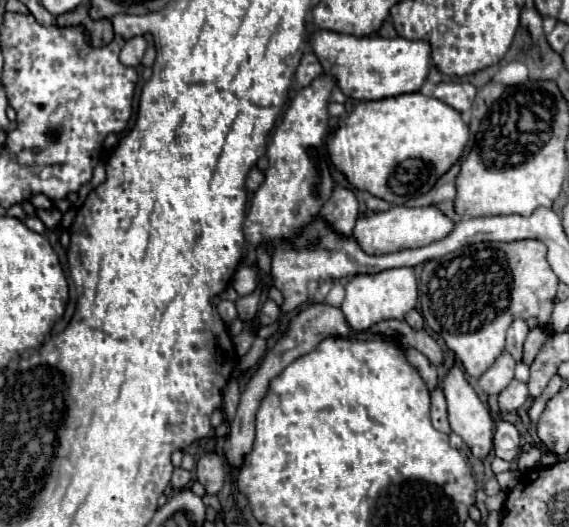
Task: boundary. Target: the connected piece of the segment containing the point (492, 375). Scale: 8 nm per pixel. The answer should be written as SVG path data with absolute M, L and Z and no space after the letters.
M501 353L495 363L479 377L479 387L491 395L491 393L501 393L513 379L515 371L515 359L509 353Z

